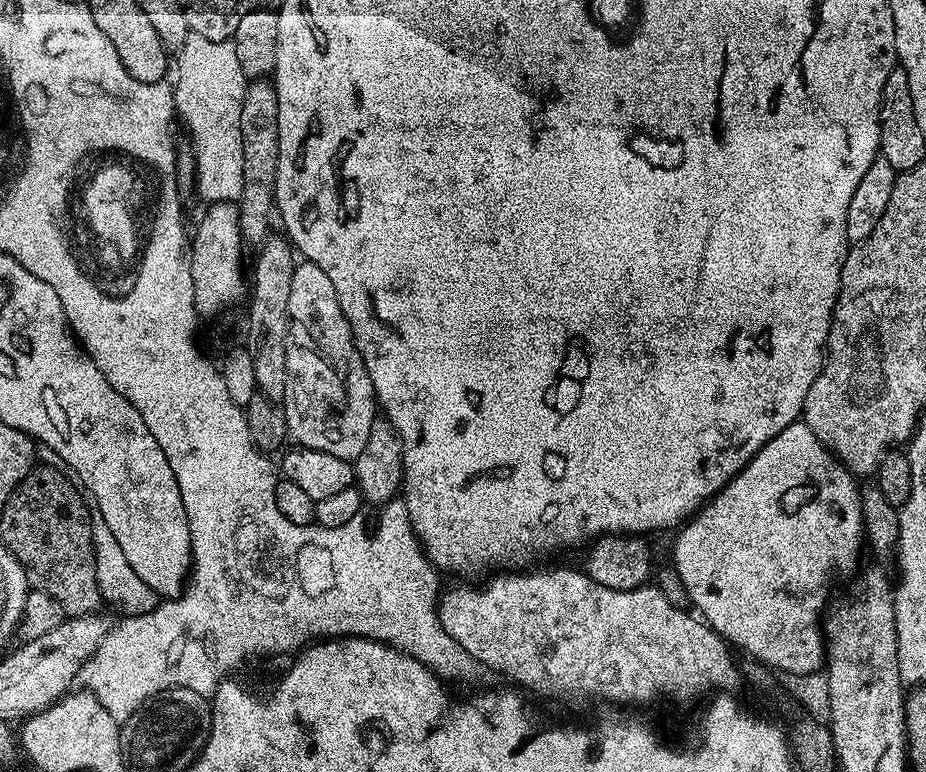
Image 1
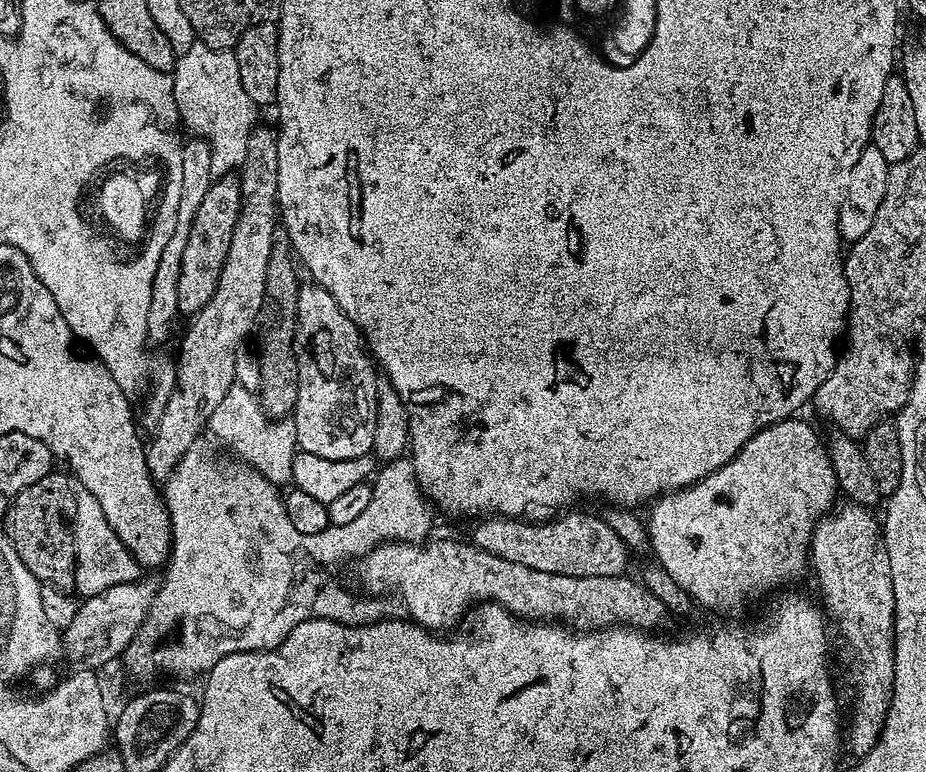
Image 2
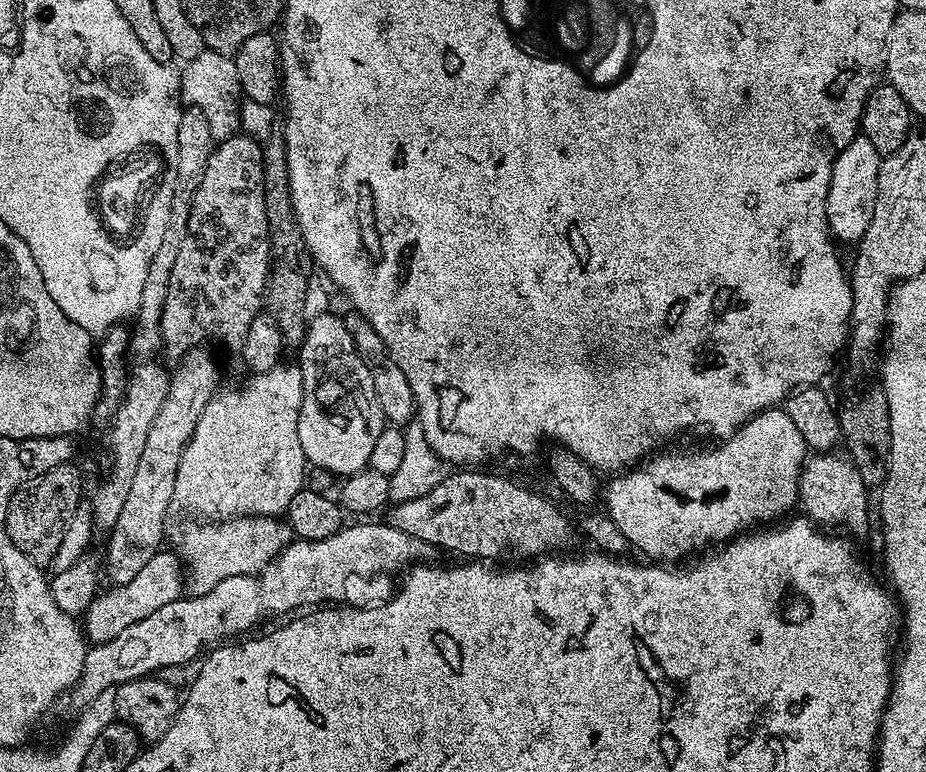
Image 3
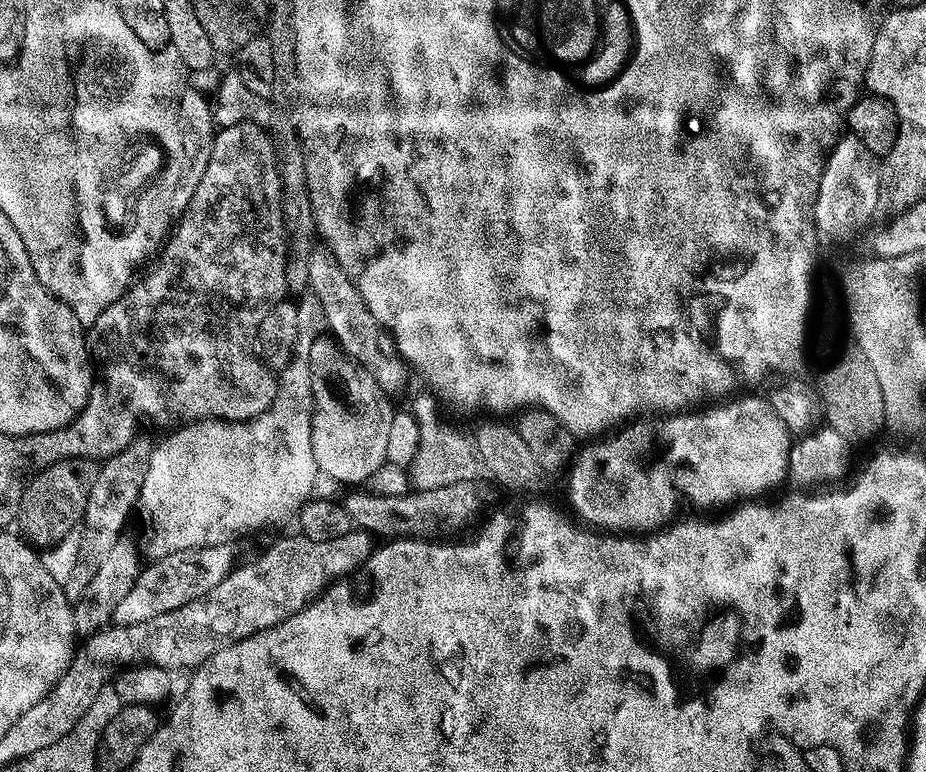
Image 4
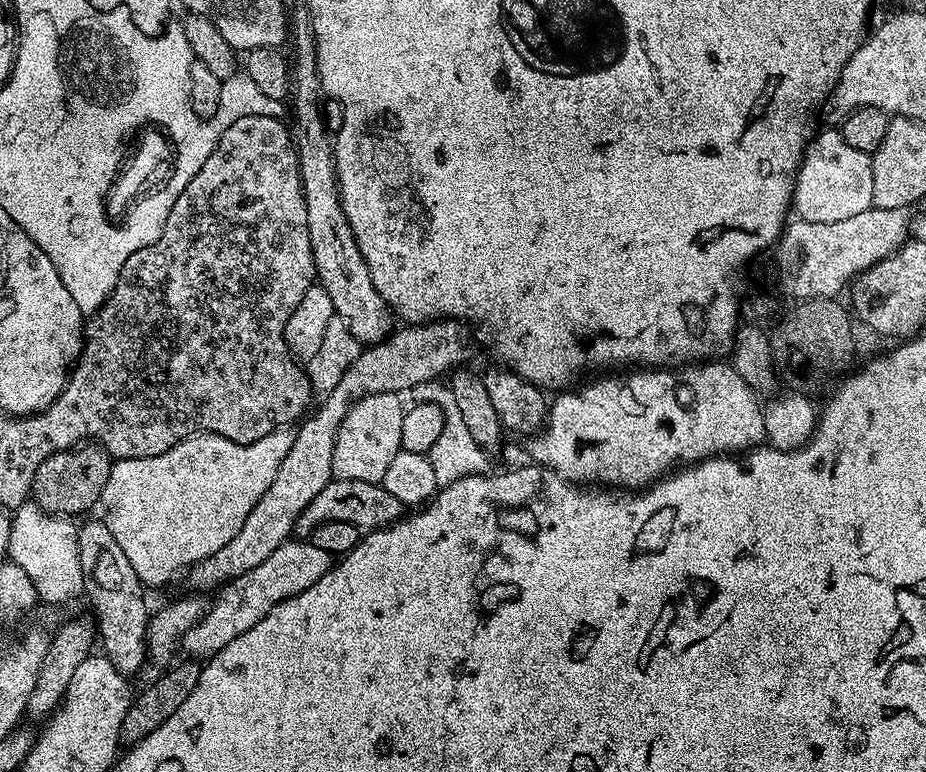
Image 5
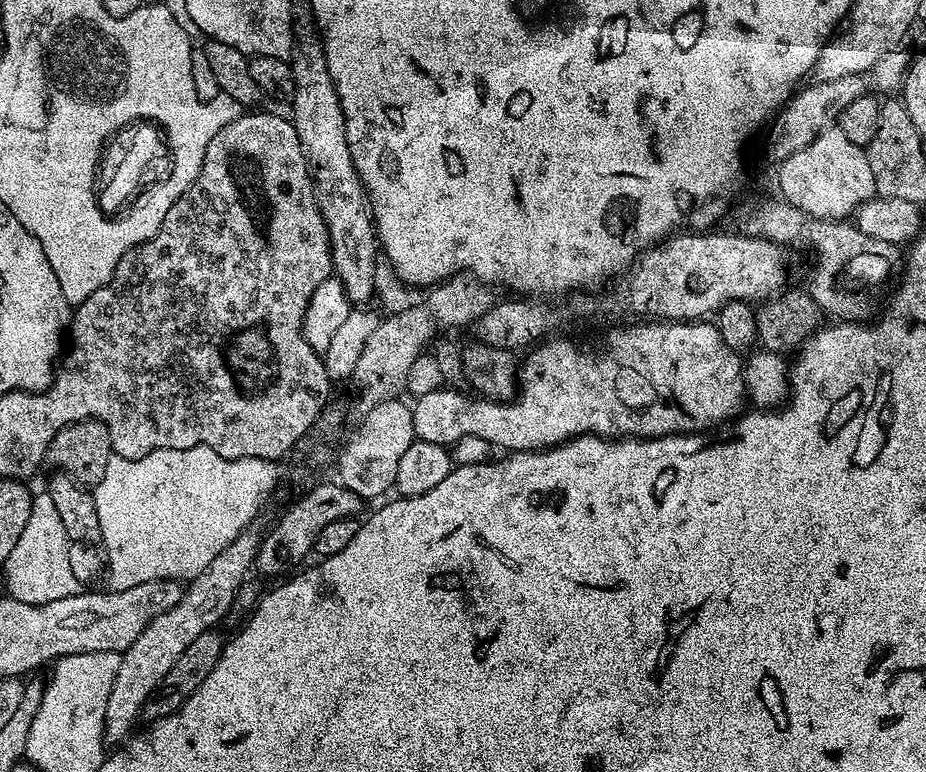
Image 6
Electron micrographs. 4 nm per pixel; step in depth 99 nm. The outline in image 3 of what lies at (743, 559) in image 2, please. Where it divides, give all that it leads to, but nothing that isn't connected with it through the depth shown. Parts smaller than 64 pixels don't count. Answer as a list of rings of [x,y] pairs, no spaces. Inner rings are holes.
[[[777,406],[760,412],[753,420],[747,420],[733,436],[717,444],[720,445],[709,452],[653,455],[639,466],[613,475],[609,479],[612,481],[606,484],[602,504],[603,507],[606,506],[607,515],[626,536],[631,547],[636,552],[645,552],[649,561],[683,561],[680,560],[683,556],[692,556],[700,551],[703,553],[713,546],[723,545],[753,526],[779,521],[783,512],[797,507],[798,481],[800,469],[806,463],[806,445],[802,434],[798,434],[798,426],[790,422],[783,407]]]

